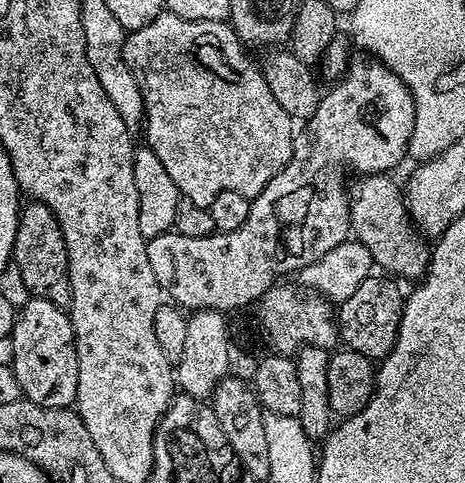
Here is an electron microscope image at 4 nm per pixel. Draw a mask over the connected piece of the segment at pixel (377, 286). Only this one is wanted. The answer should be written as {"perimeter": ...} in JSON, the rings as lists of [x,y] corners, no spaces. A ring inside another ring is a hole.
{"perimeter":[[[378,276],[367,278],[358,286],[357,292],[349,296],[349,300],[340,302],[337,306],[338,341],[346,349],[361,352],[361,356],[372,360],[386,358],[393,348],[397,340],[405,301],[404,291],[399,291],[390,277],[379,277],[383,278]]]}

